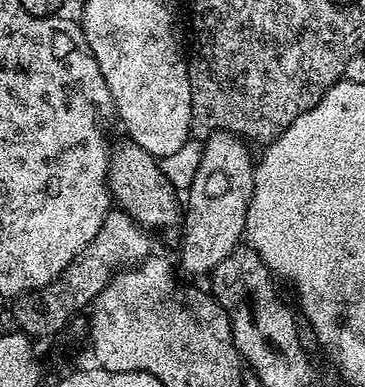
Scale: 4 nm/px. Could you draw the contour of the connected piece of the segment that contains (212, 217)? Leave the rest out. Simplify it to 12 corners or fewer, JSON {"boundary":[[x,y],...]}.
{"boundary":[[213,132],[180,233],[183,270],[205,277],[243,239],[256,160]]}

